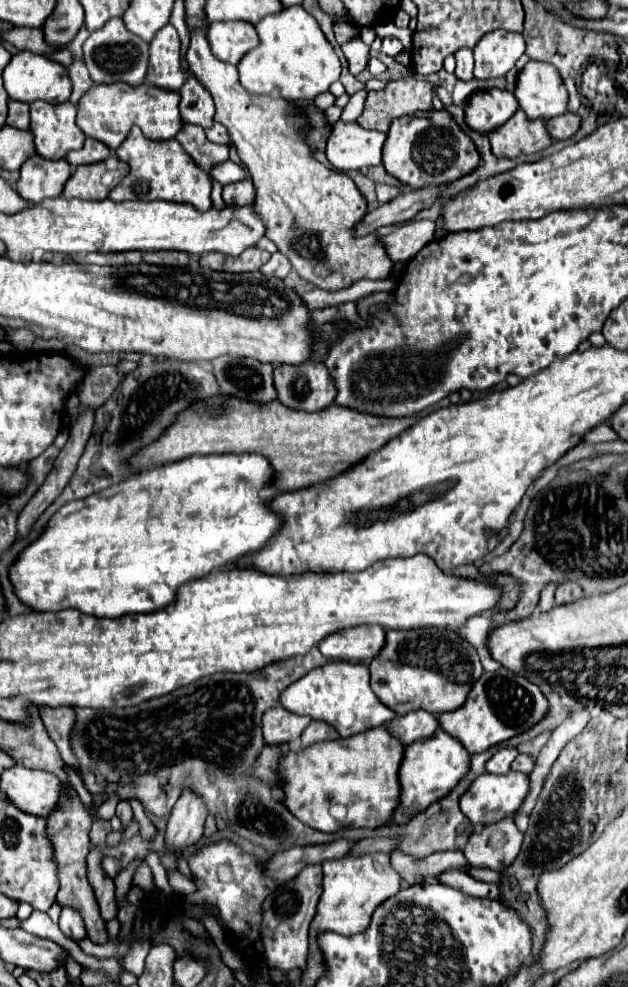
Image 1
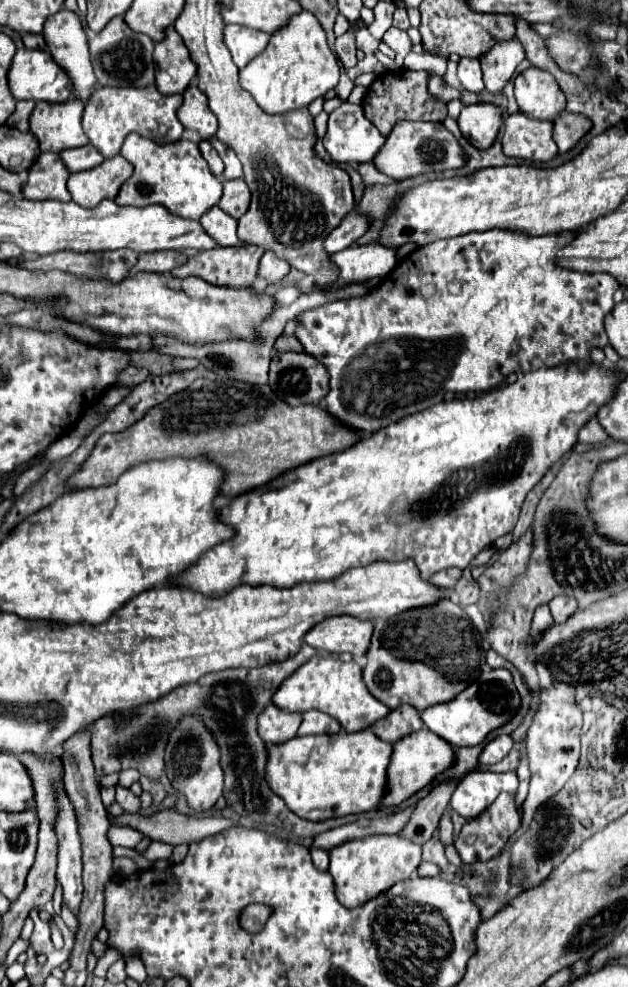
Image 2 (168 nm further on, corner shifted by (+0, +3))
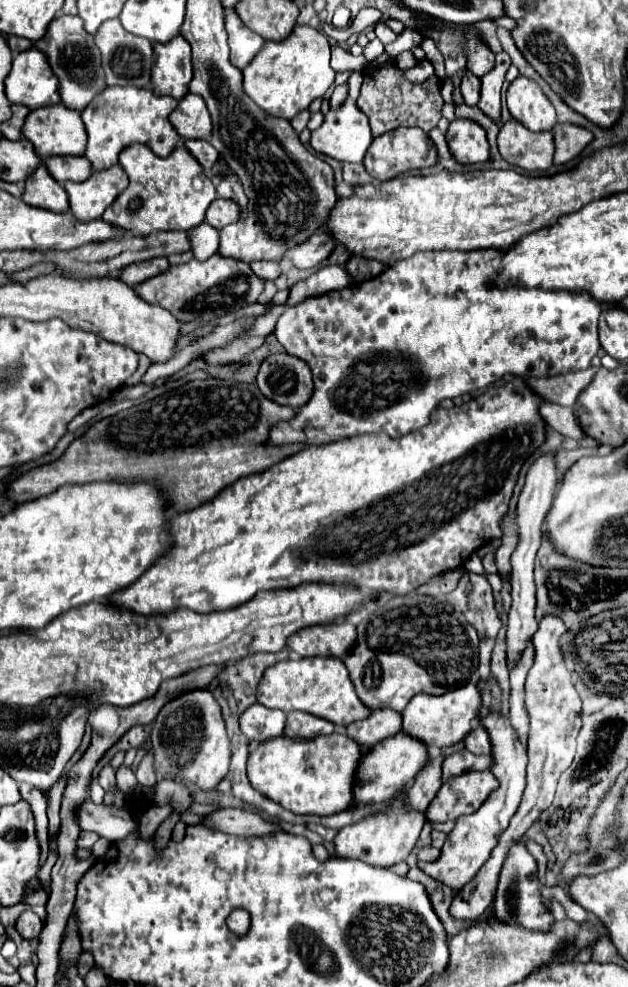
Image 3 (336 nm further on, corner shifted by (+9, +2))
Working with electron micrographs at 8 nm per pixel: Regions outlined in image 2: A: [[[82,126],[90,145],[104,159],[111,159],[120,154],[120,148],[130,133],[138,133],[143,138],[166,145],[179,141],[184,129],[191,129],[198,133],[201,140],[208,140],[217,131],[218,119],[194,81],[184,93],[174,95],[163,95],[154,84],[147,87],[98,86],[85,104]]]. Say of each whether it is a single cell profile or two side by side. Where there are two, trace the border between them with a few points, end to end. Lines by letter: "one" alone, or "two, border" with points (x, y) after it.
A: two, border (182, 94), (183, 99), (176, 110), (176, 116), (184, 128)

